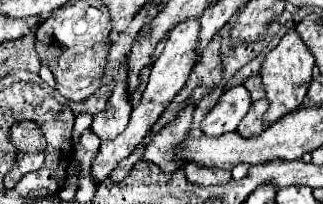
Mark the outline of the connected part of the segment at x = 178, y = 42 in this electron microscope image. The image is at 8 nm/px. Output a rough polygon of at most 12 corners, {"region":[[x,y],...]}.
{"region":[[198,18],[178,24],[126,130],[100,144],[92,180],[128,158],[186,84]]}

